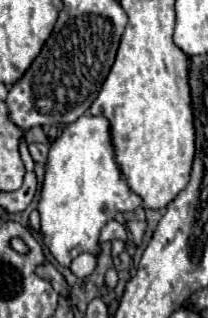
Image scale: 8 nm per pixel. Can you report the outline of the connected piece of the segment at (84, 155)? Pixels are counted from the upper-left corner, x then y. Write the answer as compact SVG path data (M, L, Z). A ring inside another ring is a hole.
M83 114L65 126L49 148L45 182L37 210L41 214L41 238L61 266L69 266L81 252L99 254L99 232L117 212L133 212L143 204L125 182L115 160L111 124L105 116Z

